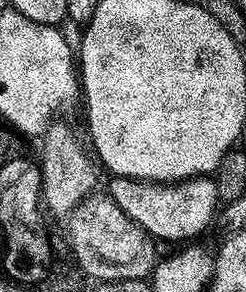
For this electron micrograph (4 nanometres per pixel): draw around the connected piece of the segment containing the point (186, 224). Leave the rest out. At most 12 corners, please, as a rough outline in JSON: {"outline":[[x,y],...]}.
{"outline":[[116,177],[109,198],[152,238],[191,242],[221,204],[211,178]]}

